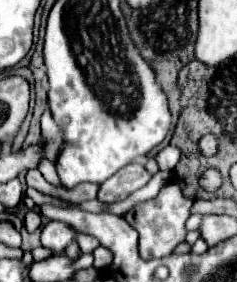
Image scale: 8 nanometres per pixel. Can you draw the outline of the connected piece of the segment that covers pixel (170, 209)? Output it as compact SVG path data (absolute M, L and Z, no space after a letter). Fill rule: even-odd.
M166 184L160 194L148 202L134 206L124 218L140 234L140 256L142 258L162 258L174 252L174 248L186 240L186 220L190 218L194 200L186 198L178 184Z

